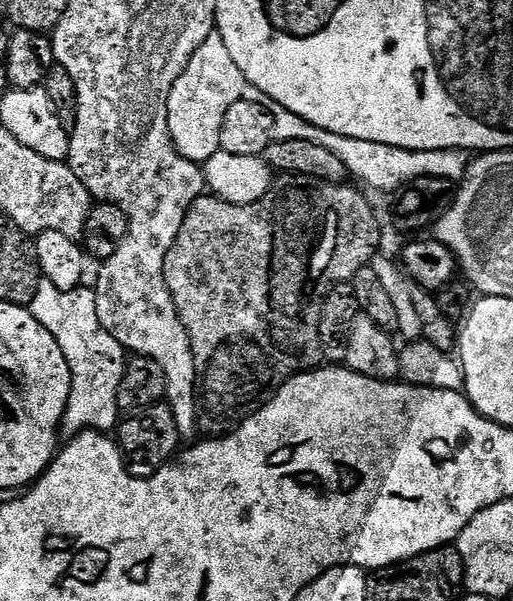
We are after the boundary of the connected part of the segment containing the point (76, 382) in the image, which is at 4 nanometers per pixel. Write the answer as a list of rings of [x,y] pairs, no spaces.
[[[45,278],[36,285],[31,305],[34,318],[59,342],[59,350],[63,350],[69,401],[64,401],[59,428],[69,438],[90,430],[109,434],[116,429],[119,382],[123,382],[127,359],[124,346],[101,327],[94,293],[83,291],[64,292]]]

